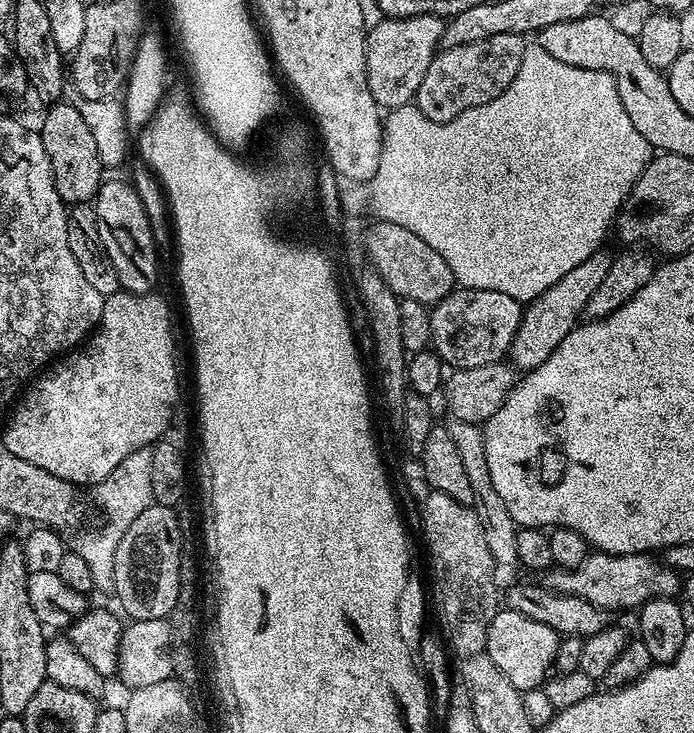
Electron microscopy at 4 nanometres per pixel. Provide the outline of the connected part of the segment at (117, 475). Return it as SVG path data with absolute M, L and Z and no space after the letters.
M151 447L134 450L134 454L122 458L122 462L118 462L118 466L114 466L114 471L101 484L95 485L96 500L104 507L104 512L108 515L108 525L98 529L97 532L86 533L81 538L80 544L75 545L74 550L78 554L82 554L86 566L90 566L90 574L94 574L97 589L112 588L114 554L118 550L118 542L122 538L122 534L126 534L130 522L134 522L134 518L138 518L138 514L142 514L142 510L146 510L154 503L150 486L151 457Z

